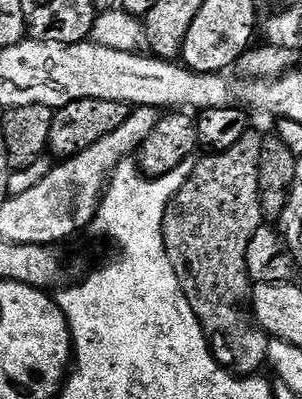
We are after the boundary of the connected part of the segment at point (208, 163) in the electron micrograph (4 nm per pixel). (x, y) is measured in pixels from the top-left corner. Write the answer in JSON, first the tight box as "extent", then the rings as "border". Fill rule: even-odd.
{"extent":[163,130,269,378],"border":[[[249,130],[224,152],[211,152],[204,160],[196,159],[189,178],[168,202],[163,219],[163,241],[167,257],[189,306],[193,306],[193,314],[197,314],[197,322],[205,334],[211,353],[222,368],[240,378],[264,371],[269,339],[267,333],[249,315],[248,309],[238,308],[242,300],[244,303],[249,288],[245,250],[249,248],[249,238],[253,238],[253,234],[257,234],[257,230],[265,224],[259,197],[259,163],[255,142],[258,135]]]}

